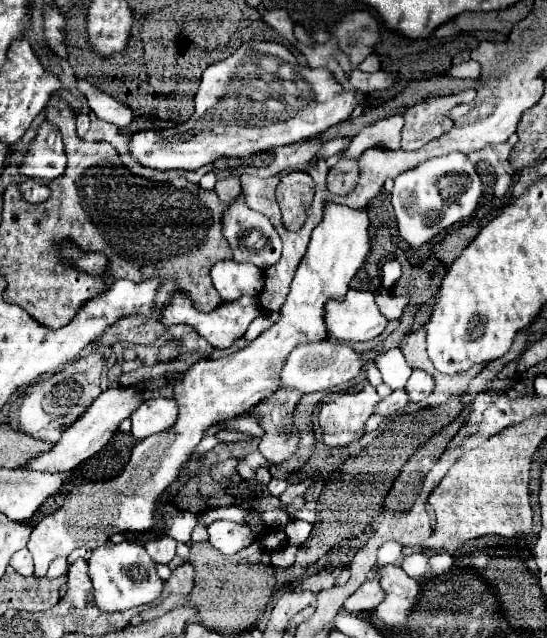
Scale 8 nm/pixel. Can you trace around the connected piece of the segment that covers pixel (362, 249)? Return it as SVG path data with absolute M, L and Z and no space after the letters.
M327 204L325 218L311 234L307 254L303 256L303 262L299 264L299 270L291 282L291 290L285 304L281 306L279 320L243 350L219 360L201 360L191 366L185 372L185 378L175 384L175 400L179 402L179 418L175 426L135 444L131 450L131 460L119 476L93 484L91 494L69 492L63 506L37 524L27 544L35 558L37 578L47 574L49 564L57 556L69 556L75 548L95 548L105 544L117 532L147 532L157 526L155 500L179 478L185 462L205 432L227 418L251 412L259 402L271 398L281 388L279 372L293 348L329 338L325 324L325 304L329 300L343 302L351 278L357 274L369 254L369 242L367 210L351 210L347 206Z

